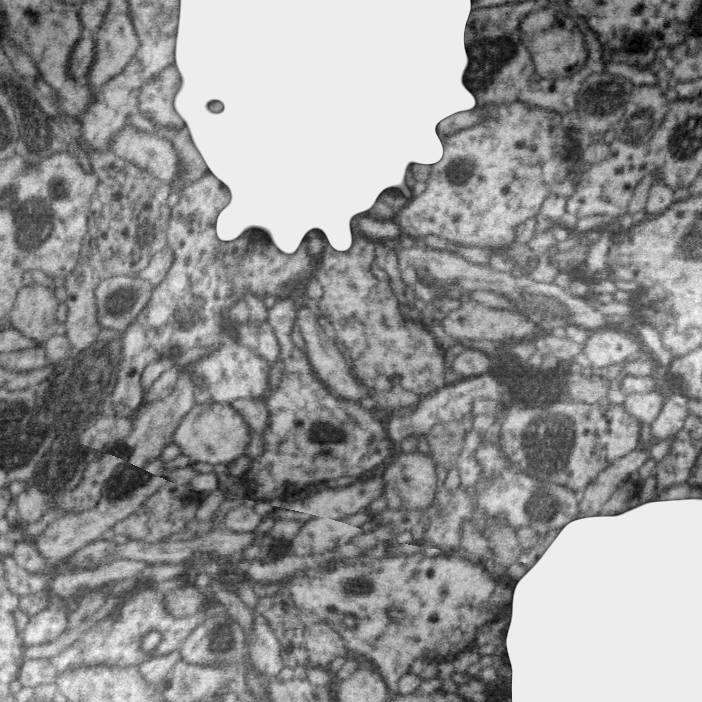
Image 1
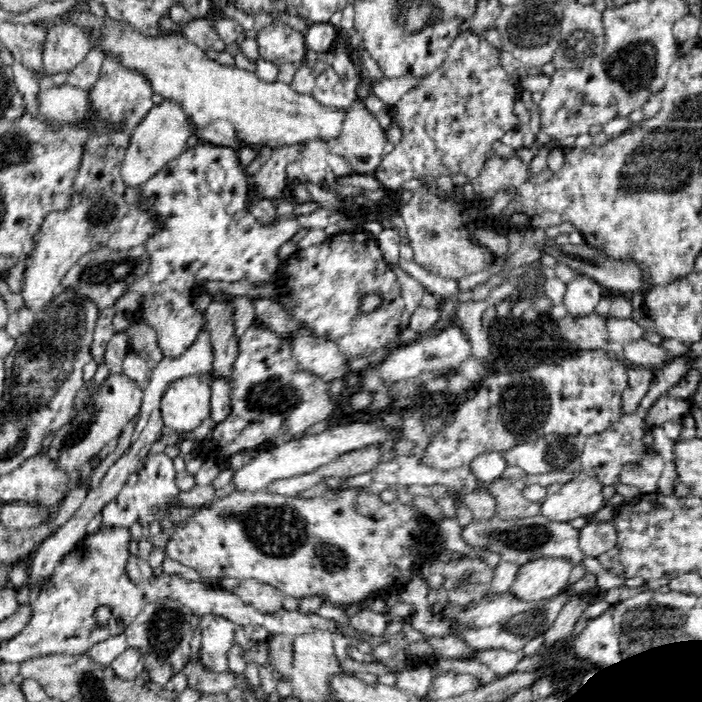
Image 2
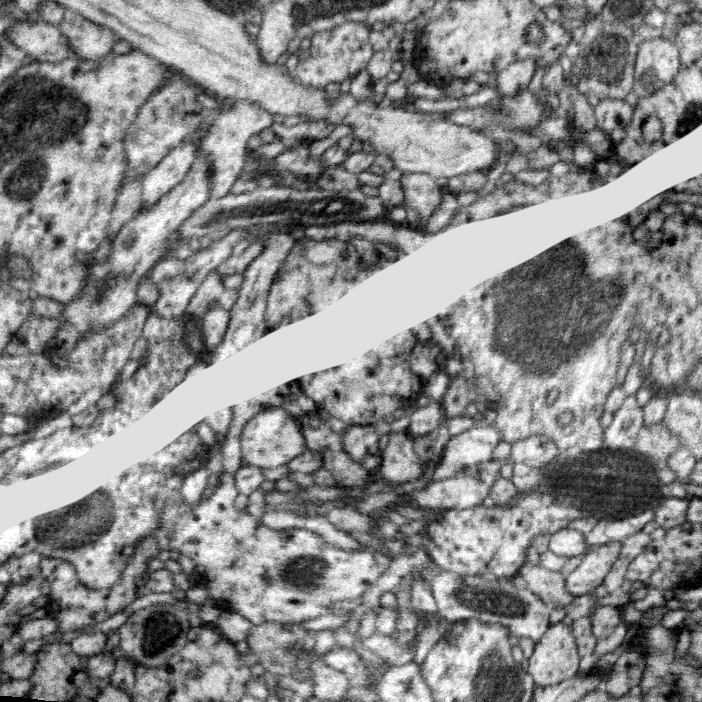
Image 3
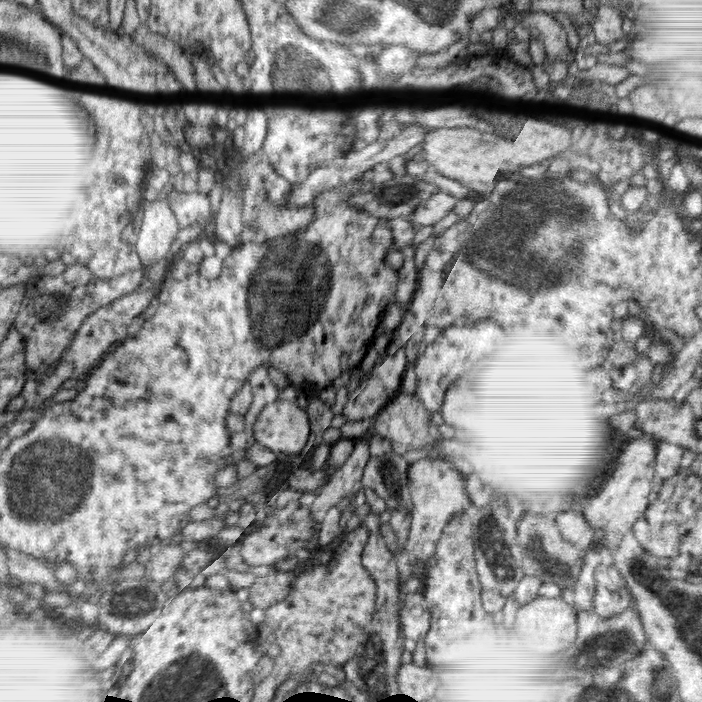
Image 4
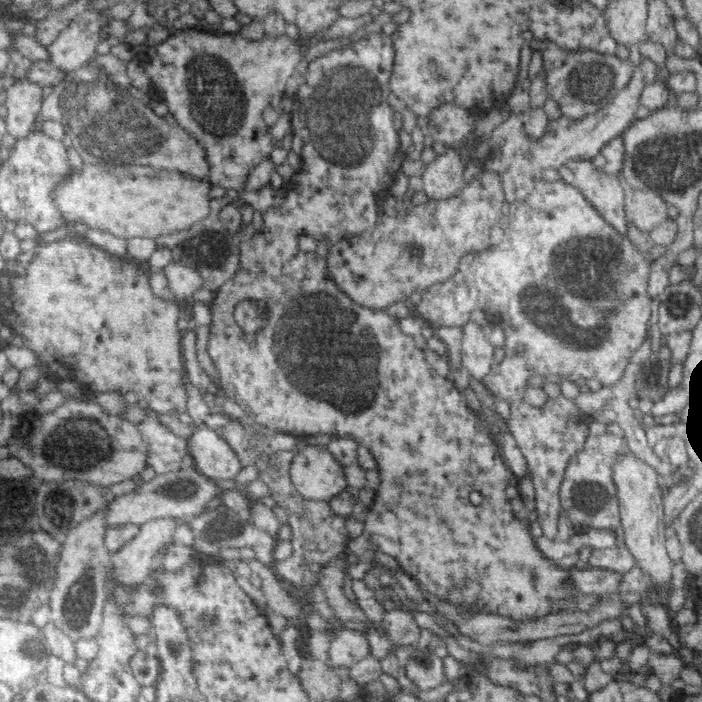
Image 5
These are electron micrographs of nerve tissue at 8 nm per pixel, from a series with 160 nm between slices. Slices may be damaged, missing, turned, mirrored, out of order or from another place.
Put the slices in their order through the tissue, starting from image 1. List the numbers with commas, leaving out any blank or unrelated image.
1, 2, 3, 4, 5

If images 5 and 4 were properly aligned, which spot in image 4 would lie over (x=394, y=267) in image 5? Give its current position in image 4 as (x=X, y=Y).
(x=231, y=189)

